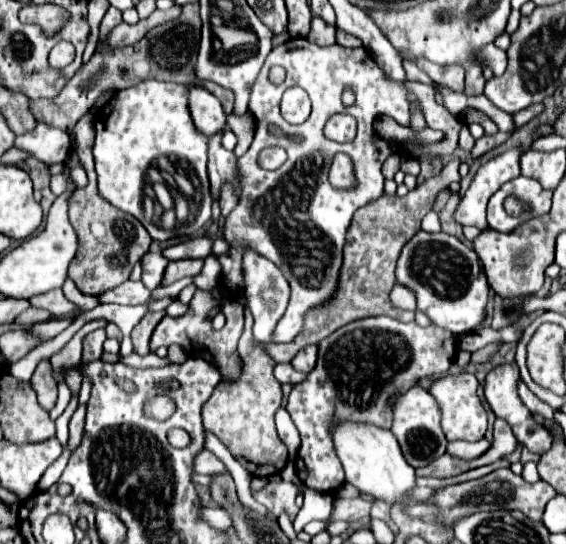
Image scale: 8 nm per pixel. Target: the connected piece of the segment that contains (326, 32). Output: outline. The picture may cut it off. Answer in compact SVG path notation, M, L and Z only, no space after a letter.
M314 16L310 22L310 34L306 38L318 46L330 46L330 44L336 44L336 28L326 26L324 20Z

